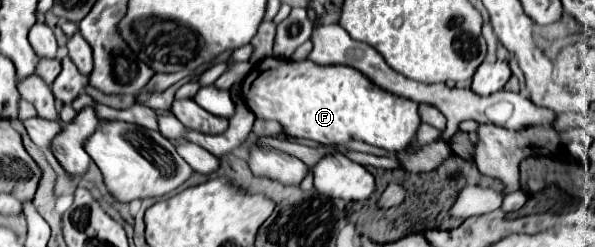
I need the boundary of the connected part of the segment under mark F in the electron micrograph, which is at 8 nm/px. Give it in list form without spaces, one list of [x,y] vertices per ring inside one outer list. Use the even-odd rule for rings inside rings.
[[[261,60],[245,78],[245,100],[255,116],[277,120],[287,136],[325,146],[361,140],[389,152],[401,152],[411,146],[421,126],[415,102],[375,86],[351,66],[321,66],[311,60]]]

